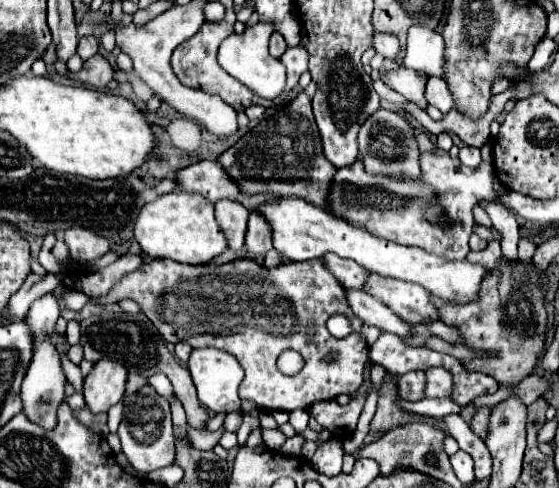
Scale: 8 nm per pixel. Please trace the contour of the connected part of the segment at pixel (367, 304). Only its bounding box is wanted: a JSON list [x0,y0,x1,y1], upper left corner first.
[345,288,413,338]

